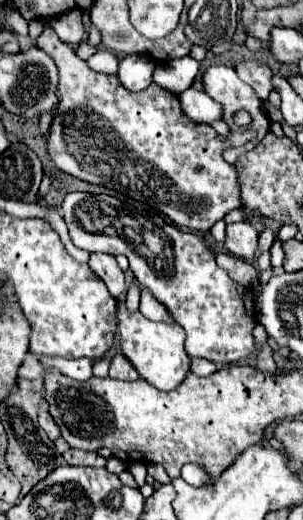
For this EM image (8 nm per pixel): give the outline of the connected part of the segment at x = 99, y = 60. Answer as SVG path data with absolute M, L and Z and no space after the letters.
M99 47L99 51L87 63L89 63L89 67L93 71L97 71L97 73L109 73L111 75L111 73L117 73L119 61L121 61L119 55L115 55L113 51L109 51L105 47Z

